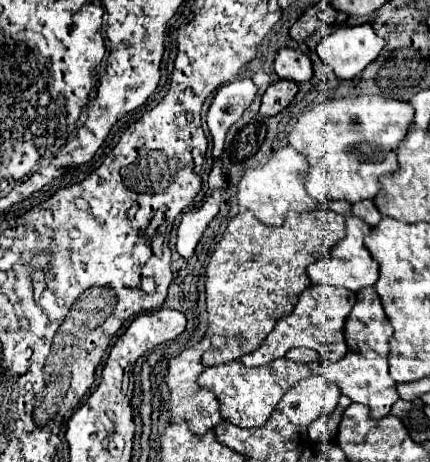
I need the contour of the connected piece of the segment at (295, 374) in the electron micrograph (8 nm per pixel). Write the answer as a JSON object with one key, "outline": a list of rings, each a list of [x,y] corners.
{"outline":[[[281,358],[281,360],[269,362],[259,368],[247,368],[247,366],[243,366],[243,362],[233,360],[227,364],[205,368],[203,374],[199,376],[199,384],[209,388],[211,392],[215,392],[215,396],[221,402],[221,416],[227,422],[237,424],[241,428],[257,428],[269,420],[271,412],[275,410],[275,406],[279,404],[283,394],[289,392],[297,382],[309,378],[311,372],[312,375],[321,374],[321,364],[318,362],[301,364],[301,362]]]}

